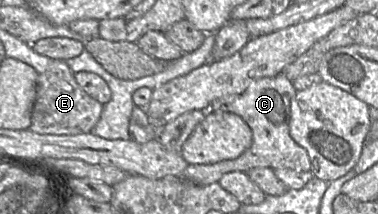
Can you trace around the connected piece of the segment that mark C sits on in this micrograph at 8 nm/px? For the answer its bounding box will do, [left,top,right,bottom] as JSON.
[183,73,311,185]

